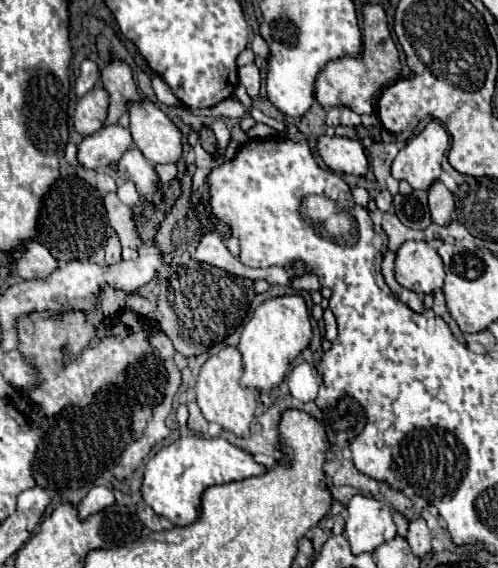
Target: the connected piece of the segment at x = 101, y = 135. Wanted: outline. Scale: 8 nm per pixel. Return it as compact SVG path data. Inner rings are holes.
M119 124L105 126L99 132L83 138L79 144L79 162L89 168L105 168L119 162L123 152L133 144L131 132Z

